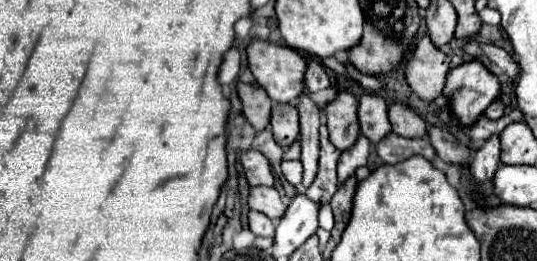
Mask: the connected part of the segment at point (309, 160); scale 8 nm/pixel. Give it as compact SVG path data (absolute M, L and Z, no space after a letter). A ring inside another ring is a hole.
M307 91L299 95L299 121L301 121L301 163L303 163L303 181L301 187L309 187L317 177L319 167L319 107L311 101Z

